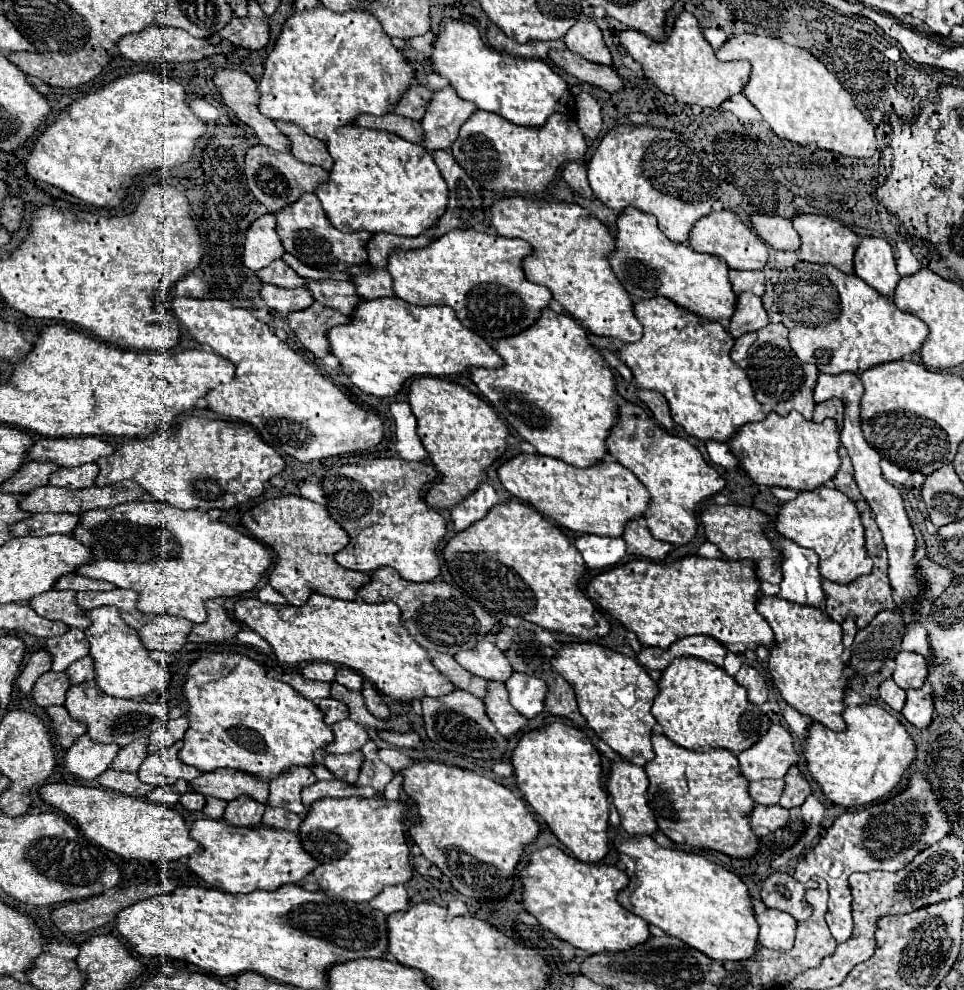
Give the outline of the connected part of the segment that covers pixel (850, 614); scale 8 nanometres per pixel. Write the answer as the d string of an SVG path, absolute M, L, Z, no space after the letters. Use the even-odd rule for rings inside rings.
M840 447L840 469L836 473L836 479L832 479L834 487L838 491L842 491L858 509L860 513L860 519L862 519L862 525L864 525L864 539L866 539L866 551L868 555L872 557L874 561L874 567L868 575L856 579L856 581L850 581L848 585L840 585L840 583L834 583L834 581L828 581L828 579L822 579L822 585L824 585L824 595L826 595L826 601L824 601L824 611L838 623L846 621L846 619L854 619L856 627L858 629L864 629L870 625L870 621L880 613L880 611L896 611L898 605L896 601L892 599L892 589L890 589L890 583L888 583L888 575L886 575L886 567L888 567L888 559L886 559L886 549L884 549L884 541L882 541L882 533L872 517L872 511L866 503L866 499L862 497L856 481L854 481L854 471L852 471L852 463L850 463L850 457L846 455L846 451Z

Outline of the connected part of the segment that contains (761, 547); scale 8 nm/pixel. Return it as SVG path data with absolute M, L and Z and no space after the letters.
M708 505L700 511L700 523L704 527L704 535L710 543L714 543L728 559L750 559L756 567L756 577L764 583L778 585L782 579L780 573L780 551L774 549L764 537L764 527L768 525L768 515L740 505Z

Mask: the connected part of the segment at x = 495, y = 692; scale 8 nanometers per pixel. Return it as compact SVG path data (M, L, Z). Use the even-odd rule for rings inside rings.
M488 681L486 685L488 685L488 697L484 697L482 701L486 707L486 715L494 723L498 733L504 737L510 737L522 731L526 725L526 719L520 713L516 713L516 709L512 709L504 683Z

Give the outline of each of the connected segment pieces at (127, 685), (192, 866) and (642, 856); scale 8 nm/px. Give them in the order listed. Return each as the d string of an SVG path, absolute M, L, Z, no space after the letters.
M100 607L84 613L90 619L90 627L84 631L90 643L90 657L94 661L98 687L112 697L132 699L144 697L154 689L164 689L172 677L167 664L154 661L144 645L140 643L136 631L128 627L116 607Z
M198 819L190 829L190 837L200 843L202 851L190 855L188 869L212 887L228 893L252 893L256 889L274 891L286 883L298 883L318 863L300 845L292 831L258 827L234 827L218 819Z
M636 835L628 839L616 837L614 847L618 851L618 859L626 865L626 875L630 877L628 887L618 893L618 901L624 909L632 911L650 925L660 927L664 933L678 937L686 945L706 953L716 961L740 961L752 957L758 939L758 923L754 919L748 887L738 875L730 873L722 865L708 861L698 853L660 847L650 835Z

